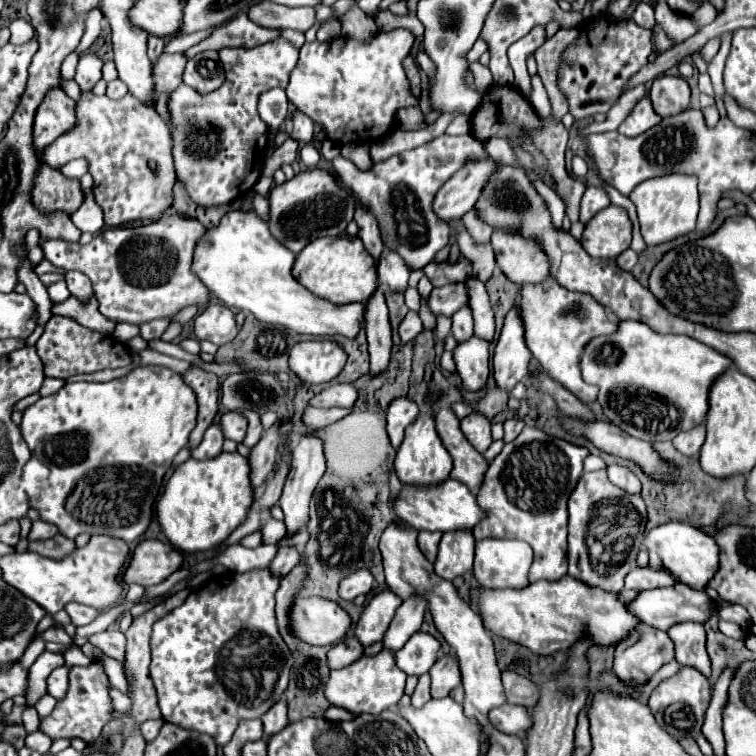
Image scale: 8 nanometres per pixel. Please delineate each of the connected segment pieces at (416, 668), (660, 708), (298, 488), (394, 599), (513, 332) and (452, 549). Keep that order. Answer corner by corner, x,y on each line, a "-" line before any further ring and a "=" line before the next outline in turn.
417,632
395,654
395,662
407,676
421,676
429,672
437,656
439,656
439,642
425,632
=
681,666
675,676
663,680
655,688
655,694
651,694
651,698
649,698
649,708
651,708
657,724
665,732
669,732
671,736
697,738
701,734
701,724
703,724
703,716
705,716
705,710
709,706
709,700
711,700
709,680
705,676
701,676
701,672
697,672
695,668
=
303,436
299,440
299,444
291,450
291,472
287,476
285,488
283,488
283,496
279,500
283,514
285,514
285,526
287,526
287,534
295,536
297,532
307,528
309,522
309,502
313,496
313,490
317,486
317,482
321,480
325,472
325,456
323,456
323,444
319,438
315,436
=
383,590
371,598
355,626
355,636
361,642
361,646
371,646
383,640
399,606
401,598
389,590
=
511,308
511,312
505,316
505,326
501,330
501,336
493,354
495,384
505,392
513,390
529,374
531,358
533,356
529,348
525,348
523,324
519,318
519,312
517,308
=
445,532
435,560
435,574
445,580
455,580
473,566
475,540
471,532

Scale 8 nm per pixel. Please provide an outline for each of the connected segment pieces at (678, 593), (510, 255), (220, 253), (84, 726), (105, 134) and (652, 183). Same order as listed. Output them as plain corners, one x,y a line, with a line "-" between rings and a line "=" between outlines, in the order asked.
675,582
673,586
667,588
653,588
653,590
643,590
633,602
629,602
629,612
633,612
641,622
653,626
653,628
661,628
663,632
667,632
673,624
685,622
685,620
693,620
699,624
705,624
713,610
717,608
717,602
711,600
703,590
693,590
681,582
=
495,230
491,236
497,266
515,284
539,284
549,278
549,264
543,250
517,234
=
231,210
221,218
221,224
213,230
207,230
205,238
195,248
195,260
193,260
193,272
203,280
203,284
215,292
219,300
223,300
227,306
235,306
239,310
249,310
257,320
285,326
297,334
309,334
319,338
331,338
331,336
343,336
349,340
355,340
359,332
365,328
365,304
353,302
353,304
333,304
325,298
315,296
309,292
303,284
297,282
293,276
293,260
297,256
289,252
289,248
283,248
283,244
277,244
273,240
273,234
269,232
267,224
257,218
255,212
241,212
=
91,664
89,668
83,666
71,666
69,668
69,690
67,696
57,702
51,716
41,718
39,728
49,734
51,738
81,738
87,744
95,742
101,734
101,728
111,720
111,698
109,698
109,680
101,668
101,664
=
83,92
81,100
77,102
77,124
47,148
35,152
41,154
43,162
51,164
51,168
61,168
63,164
75,158
85,158
89,162
89,174
93,176
95,200
103,208
105,224
111,228
135,220
153,222
153,216
161,216
173,204
173,184
177,182
177,176
171,156
169,126
161,120
161,116
157,116
155,108
141,104
139,100
133,100
133,96
129,94
123,96
121,100
111,100
107,96
95,96
93,92
=
669,174
669,176
645,180
641,186
633,188
629,198
637,208
641,234
643,234
643,240
647,246
669,242
677,236
683,236
687,232
695,230
697,214
699,214
699,192
697,192
695,176

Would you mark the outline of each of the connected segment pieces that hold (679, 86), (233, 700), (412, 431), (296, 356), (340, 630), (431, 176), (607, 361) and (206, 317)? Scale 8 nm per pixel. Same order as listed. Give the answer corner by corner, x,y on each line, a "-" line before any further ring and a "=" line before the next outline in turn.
661,76
653,82
649,98
661,118
675,116
689,108
691,90
681,76
=
269,568
227,574
225,578
215,578
207,586
193,590
181,606
153,624
149,670
157,688
163,720
181,728
205,732
213,736
219,746
225,746
241,720
263,716
273,704
277,704
277,700
283,698
289,682
289,670
293,666
293,654
275,624
277,588
279,578
271,576
=
429,400
429,412
419,414
415,424
411,424
405,432
405,440
401,442
397,456
395,456
395,474
405,486
421,486
421,488
431,488
443,484
449,474
451,474
451,456
449,452
441,446
441,440
435,432
435,422
431,418
433,412
433,402
=
331,340
299,342
289,352
289,368
303,384
331,382
345,366
347,354
=
299,598
291,608
291,626
299,640
327,646
341,642
351,630
351,616
325,598
=
443,134
425,146
377,162
369,170
359,170
351,160
345,160
343,156
337,156
333,160
333,166
341,182
347,188
351,188
353,194
359,198
359,202
367,206
379,220
383,244
397,250
405,258
409,268
415,270
429,264
435,258
435,254
449,242
451,234
449,224
437,220
431,208
437,190
445,184
445,180
449,180
455,172
459,172
461,166
465,166
471,158
481,156
489,154
483,148
483,144
475,140
471,134
463,136
=
619,322
617,332
609,336
593,338
581,356
581,374
587,384
599,388
597,402
603,408
607,420
619,426
633,438
655,442
655,440
673,440
679,432
689,430
705,420
709,410
707,394
711,382
723,374
731,366
729,358
719,354
717,350
689,338
689,336
673,336
659,334
643,322
=
209,304
195,318
195,336
201,340
209,340
217,346
231,342
237,336
235,314
223,304

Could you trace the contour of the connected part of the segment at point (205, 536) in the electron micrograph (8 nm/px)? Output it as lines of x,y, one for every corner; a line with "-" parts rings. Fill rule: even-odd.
221,452
211,460
189,458
171,474
163,496
157,502
161,532
181,552
205,552
221,544
247,516
253,502
249,484
249,462
241,454

